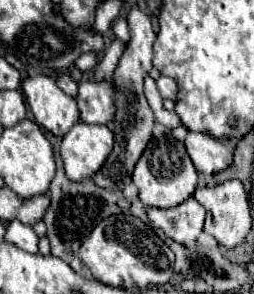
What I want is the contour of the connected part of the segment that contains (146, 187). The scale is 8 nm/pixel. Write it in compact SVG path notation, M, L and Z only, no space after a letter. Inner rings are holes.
M173 136L165 138L153 138L143 156L139 158L135 172L133 172L133 184L139 190L139 198L145 206L155 206L155 208L173 208L181 202L185 202L197 188L199 174L183 146L183 142L175 140Z

